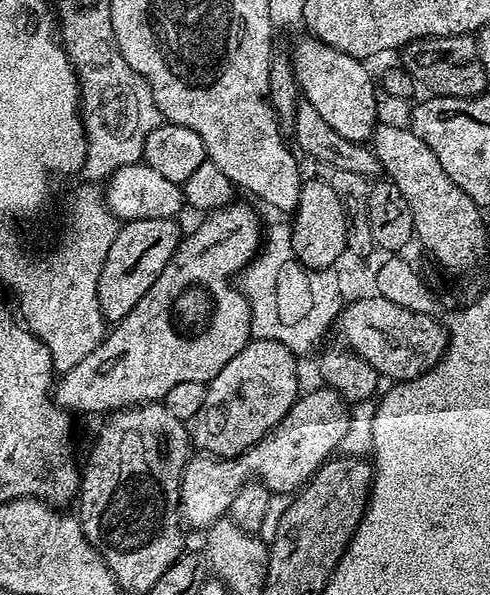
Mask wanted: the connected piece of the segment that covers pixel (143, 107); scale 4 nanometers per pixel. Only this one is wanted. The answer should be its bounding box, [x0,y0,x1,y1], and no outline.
[72,32,162,182]

